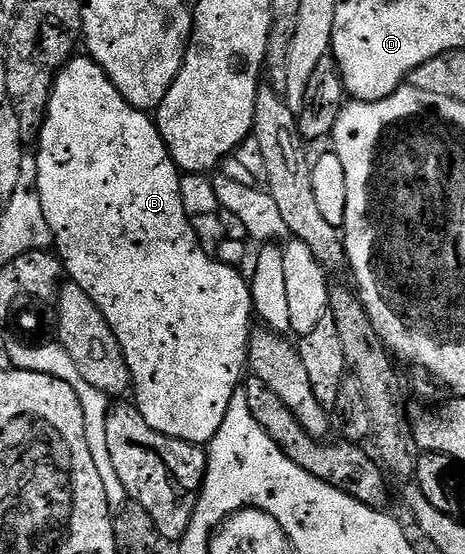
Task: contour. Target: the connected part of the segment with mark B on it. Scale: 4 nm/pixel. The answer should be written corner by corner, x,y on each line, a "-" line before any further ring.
74,55
73,59
58,72
57,80
51,90
45,121
41,127
41,135
35,147
37,147
35,149
37,193
43,206
43,218
47,218
47,226
53,235
53,244
61,247
59,255
68,279
77,283
93,297
95,306
107,318
123,350
123,358
133,379
131,392
132,395
137,395
135,397
137,409
143,414
143,418
147,418
147,426
151,426
151,430
188,444
208,445
219,430
219,426
223,426
227,406
231,406
231,398
239,390
239,385
247,372
249,338
255,324
253,289
250,281
246,277
245,280
241,277
239,269
232,268
229,264
220,264
216,260
218,258
216,255
205,252
192,228
191,217
184,210
183,198
180,197
182,173
171,158
156,123
146,113
140,112
138,108
126,102
123,94
119,94
119,90
111,82
111,78
107,78
104,70
94,60
90,60
88,55

